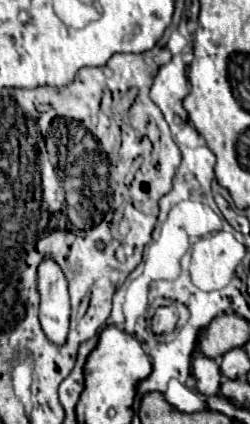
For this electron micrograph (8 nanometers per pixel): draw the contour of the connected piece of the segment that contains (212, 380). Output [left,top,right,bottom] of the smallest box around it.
[192,356,222,396]

